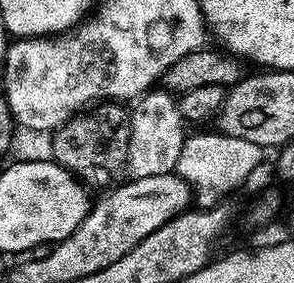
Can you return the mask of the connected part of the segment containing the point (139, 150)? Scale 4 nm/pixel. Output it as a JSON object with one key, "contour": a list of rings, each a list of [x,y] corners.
{"contour":[[[153,88],[135,99],[130,120],[130,146],[126,148],[127,173],[132,178],[171,174],[182,156],[186,137],[186,123],[180,111],[179,101],[163,88]]]}

